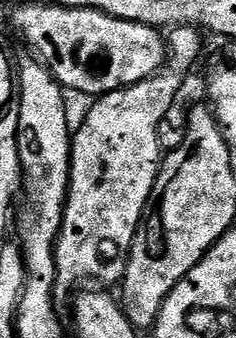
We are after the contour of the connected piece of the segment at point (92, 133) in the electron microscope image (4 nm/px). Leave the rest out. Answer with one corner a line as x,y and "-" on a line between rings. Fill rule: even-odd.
176,27
170,34
172,35
167,38
166,59
159,72
135,85
111,91
94,101
79,133
76,131
72,137
69,191
62,214
61,232
54,246
56,280
53,295
56,303
62,304
69,296
71,298
79,284
97,282
105,285
102,287
109,288
109,285
118,285
124,278
134,236
144,221
148,209
146,206
148,202
150,205
157,185
158,172
161,170
161,122
170,112
185,82
185,76
196,64
203,48
198,31

